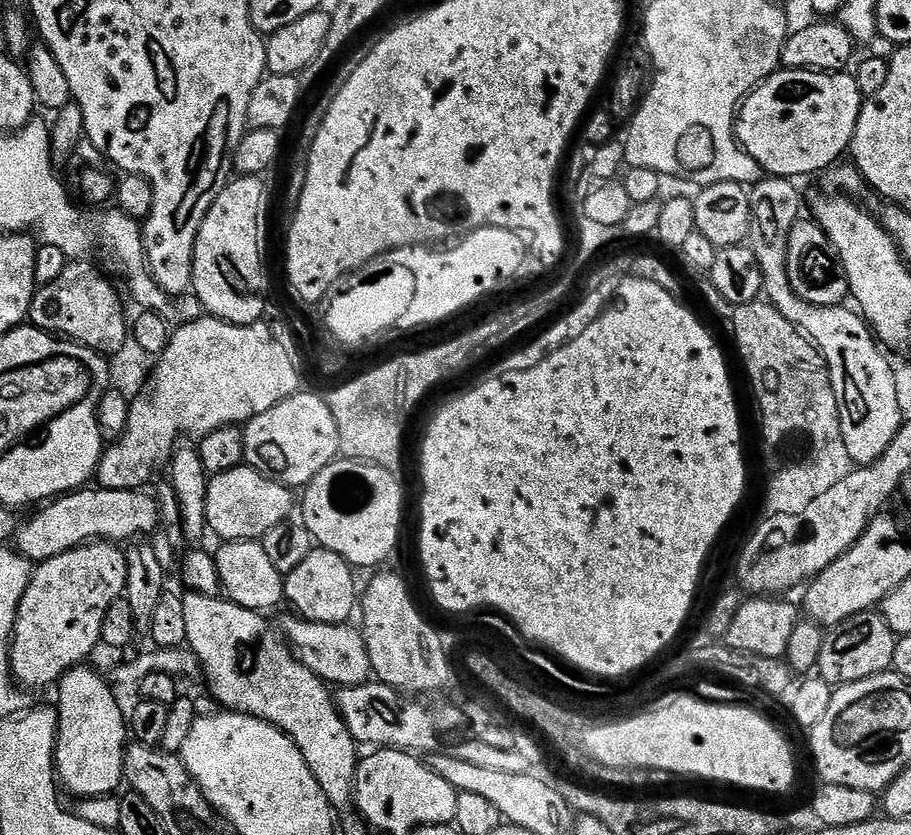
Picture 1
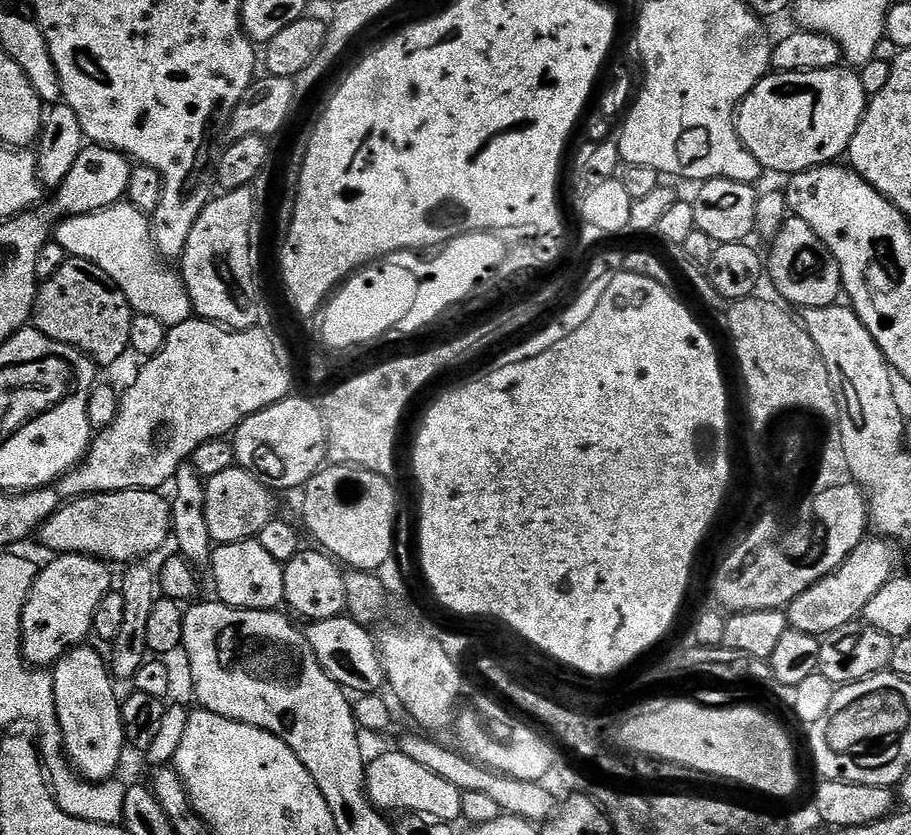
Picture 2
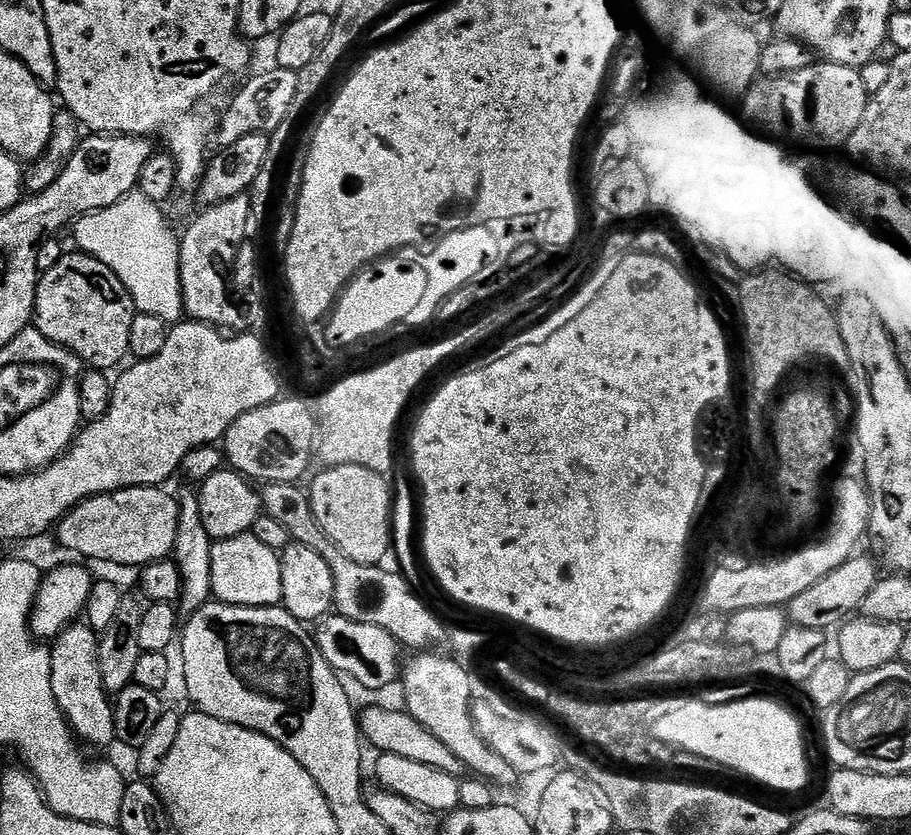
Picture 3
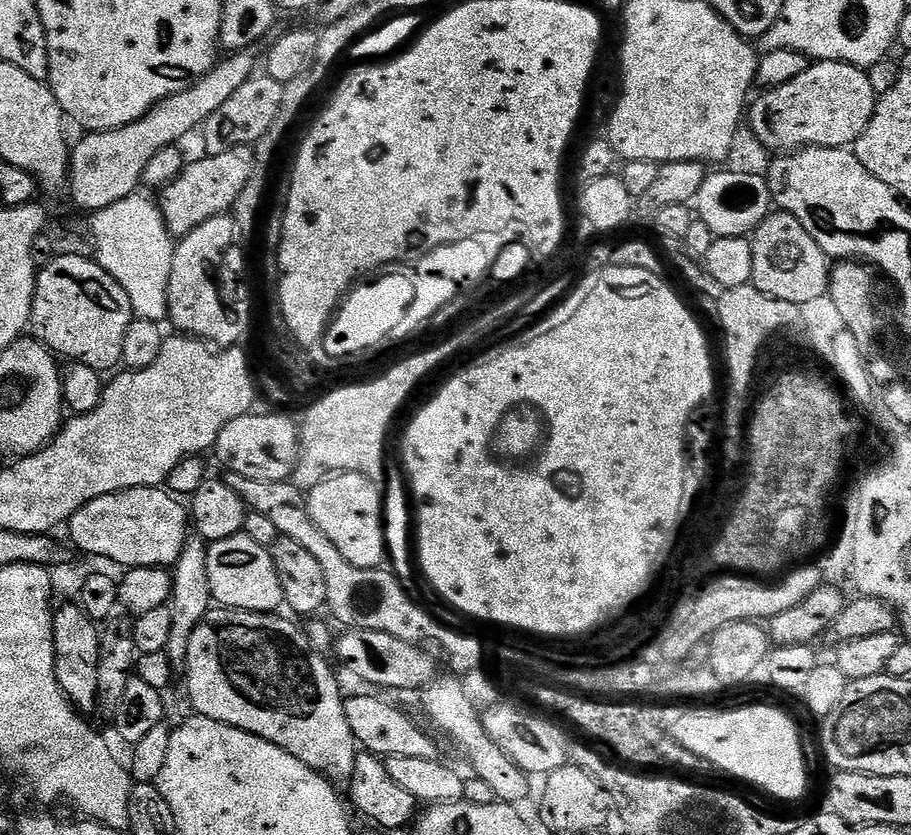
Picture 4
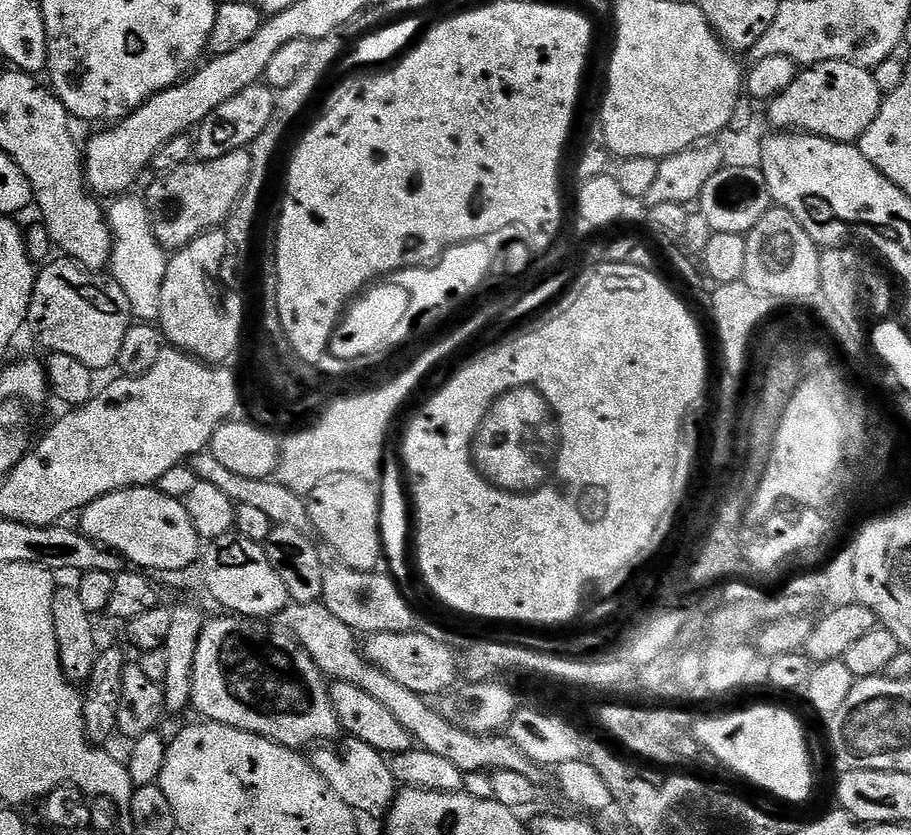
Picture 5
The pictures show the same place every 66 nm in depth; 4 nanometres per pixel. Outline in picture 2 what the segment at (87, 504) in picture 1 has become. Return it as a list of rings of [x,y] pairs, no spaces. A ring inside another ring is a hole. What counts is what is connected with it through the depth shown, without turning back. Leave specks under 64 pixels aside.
[[[139,488],[125,492],[98,492],[61,503],[57,512],[39,528],[38,537],[52,554],[95,556],[97,560],[117,560],[124,565],[148,558],[151,552],[156,552],[164,543],[169,543],[172,531],[172,505],[160,495],[159,491]]]

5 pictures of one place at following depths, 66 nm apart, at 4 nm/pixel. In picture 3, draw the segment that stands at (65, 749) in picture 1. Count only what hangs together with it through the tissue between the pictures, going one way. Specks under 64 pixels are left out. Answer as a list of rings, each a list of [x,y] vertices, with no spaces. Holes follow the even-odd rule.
[[[77,622],[51,641],[50,651],[50,686],[54,686],[54,698],[73,733],[85,745],[93,744],[96,748],[113,743],[116,740],[116,709],[113,697],[104,689],[98,633],[87,622]]]

